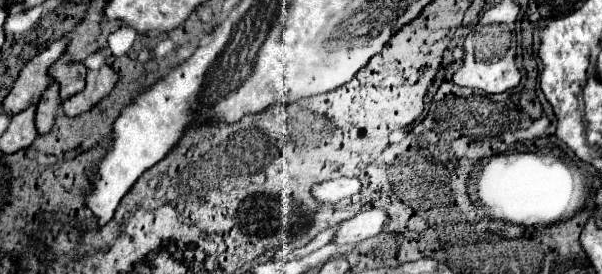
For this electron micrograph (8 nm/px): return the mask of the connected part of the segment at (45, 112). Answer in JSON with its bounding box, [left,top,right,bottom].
[35,83,61,135]

